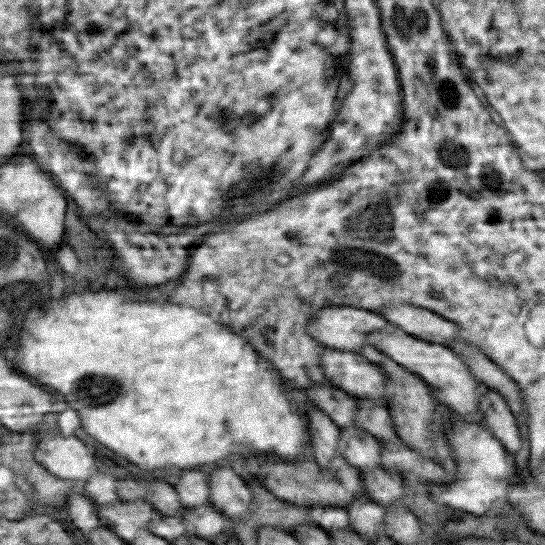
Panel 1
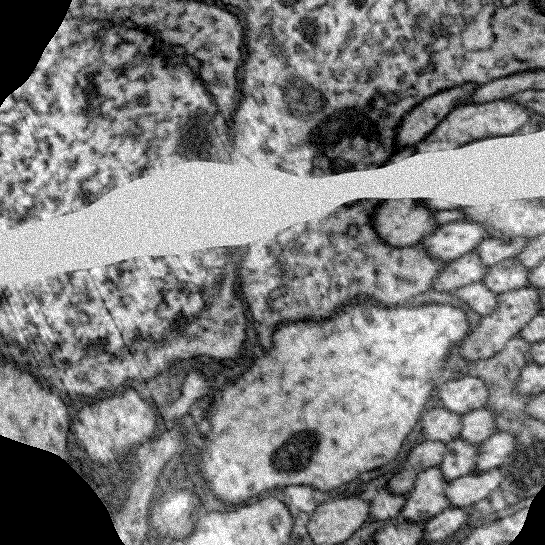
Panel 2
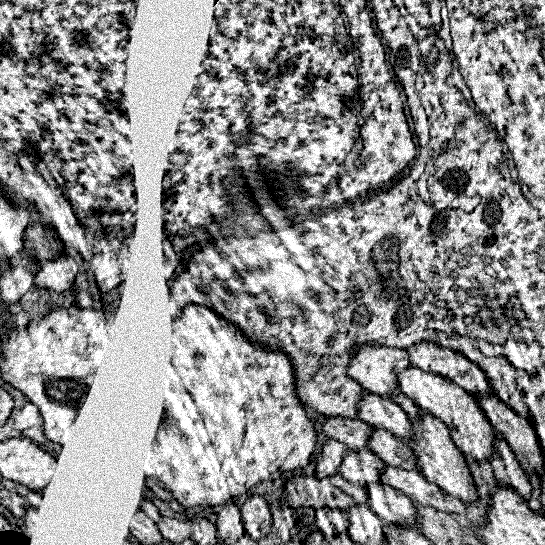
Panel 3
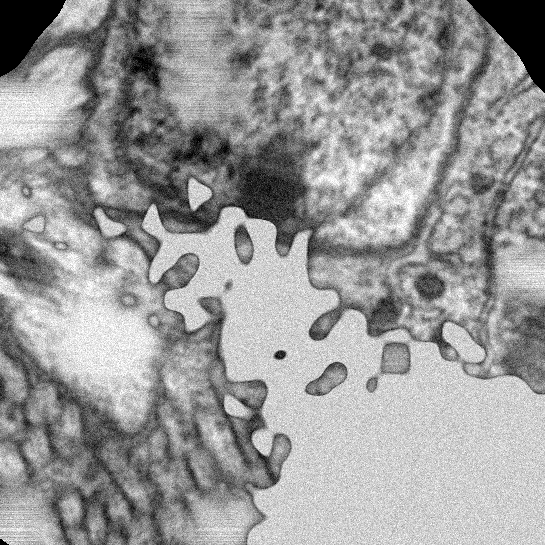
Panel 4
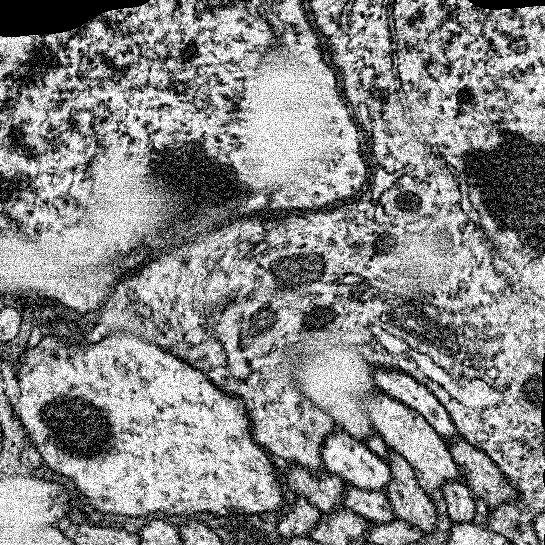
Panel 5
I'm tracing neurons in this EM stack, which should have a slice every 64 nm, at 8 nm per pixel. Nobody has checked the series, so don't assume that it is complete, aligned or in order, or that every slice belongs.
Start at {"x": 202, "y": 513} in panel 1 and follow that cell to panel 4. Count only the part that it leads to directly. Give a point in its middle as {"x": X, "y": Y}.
{"x": 35, "y": 449}

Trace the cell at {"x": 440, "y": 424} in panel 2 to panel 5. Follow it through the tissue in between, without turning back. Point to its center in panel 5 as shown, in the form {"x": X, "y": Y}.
{"x": 160, "y": 541}

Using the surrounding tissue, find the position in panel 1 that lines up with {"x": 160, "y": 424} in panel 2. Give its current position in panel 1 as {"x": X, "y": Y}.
{"x": 55, "y": 254}

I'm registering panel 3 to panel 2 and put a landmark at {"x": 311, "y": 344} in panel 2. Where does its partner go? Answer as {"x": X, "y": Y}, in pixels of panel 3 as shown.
{"x": 213, "y": 349}

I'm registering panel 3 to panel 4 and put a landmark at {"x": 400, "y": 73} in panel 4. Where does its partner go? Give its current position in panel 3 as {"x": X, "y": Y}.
{"x": 312, "y": 45}

